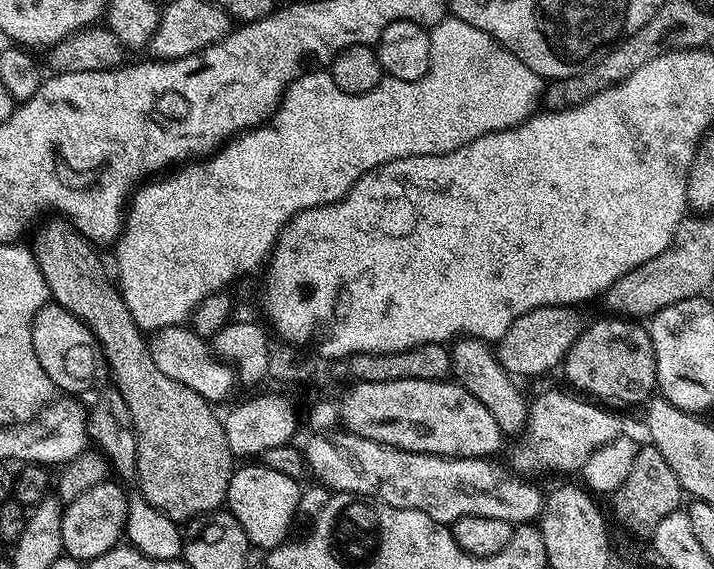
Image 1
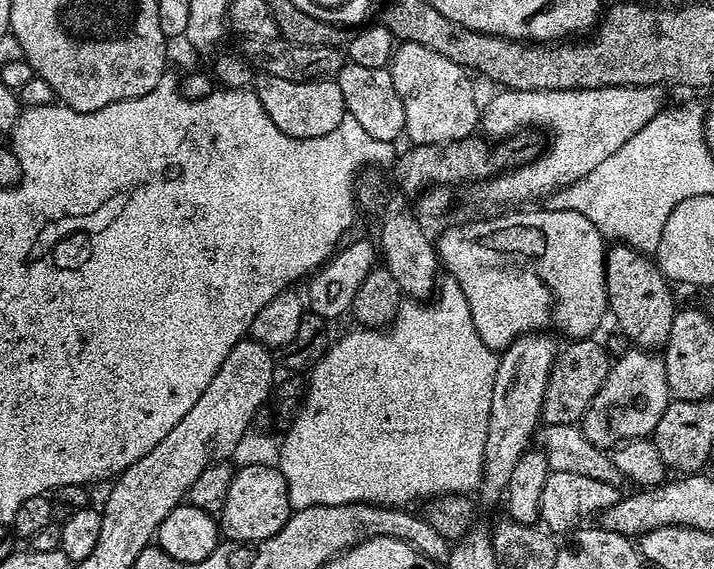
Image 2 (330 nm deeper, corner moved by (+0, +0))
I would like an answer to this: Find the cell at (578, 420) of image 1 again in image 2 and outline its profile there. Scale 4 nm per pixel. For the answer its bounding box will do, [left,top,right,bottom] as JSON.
[582,350,670,450]

